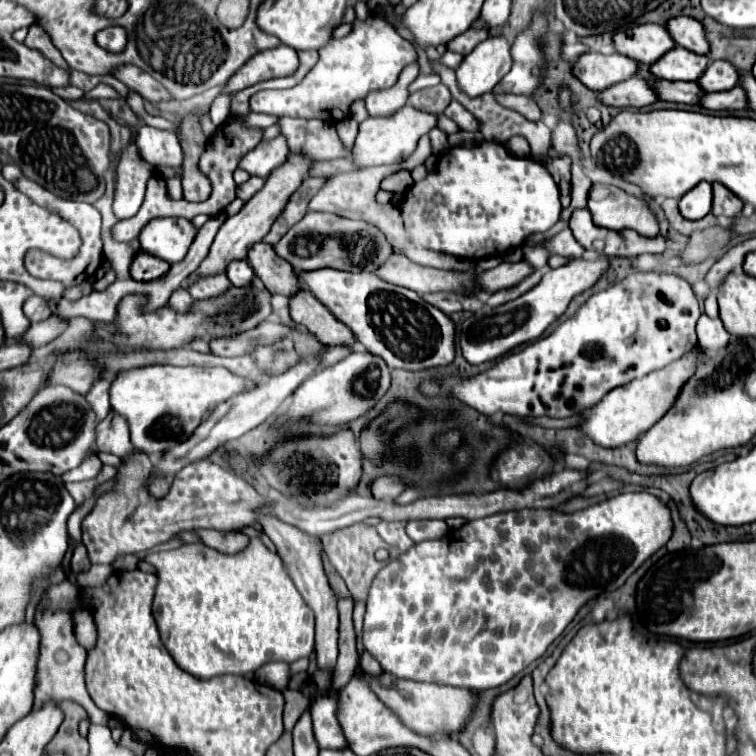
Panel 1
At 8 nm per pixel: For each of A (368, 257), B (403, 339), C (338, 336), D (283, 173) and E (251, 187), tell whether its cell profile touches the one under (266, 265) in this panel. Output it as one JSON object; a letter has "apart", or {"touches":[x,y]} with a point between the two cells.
{"A":{"touches":[284,259]},"B":{"touches":[300,281]},"C":{"touches":[296,293]},"D":{"touches":[250,248]},"E":"apart"}

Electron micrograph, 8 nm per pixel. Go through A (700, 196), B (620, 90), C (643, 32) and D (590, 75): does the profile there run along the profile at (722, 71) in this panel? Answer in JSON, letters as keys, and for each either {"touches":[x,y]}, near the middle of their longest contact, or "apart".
{"A":"apart","B":"apart","C":"apart","D":"apart"}

